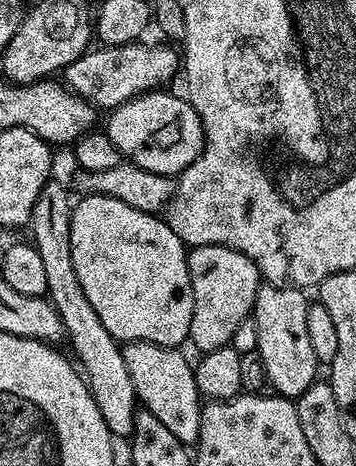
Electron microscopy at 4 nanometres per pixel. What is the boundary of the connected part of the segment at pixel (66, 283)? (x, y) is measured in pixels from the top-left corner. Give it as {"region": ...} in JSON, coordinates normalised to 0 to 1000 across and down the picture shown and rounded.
{"region":[[[160,382],[129,388],[124,408],[112,408],[112,425],[101,425],[101,442],[84,461],[79,496],[96,532],[112,536],[112,554],[124,562],[135,603],[135,642],[140,655],[169,674],[183,727],[197,727],[205,762],[219,762],[216,779],[225,796],[253,828],[253,843],[281,871],[281,888],[323,938],[362,940],[376,931],[376,895],[390,882],[382,828],[371,828],[371,803],[360,803],[360,785],[348,785],[348,760],[334,732],[303,717],[292,691],[281,691],[258,648],[247,648],[236,620],[225,614],[225,597],[213,597],[213,571],[202,571],[202,536],[197,534],[197,459],[202,427],[185,403]]]}

